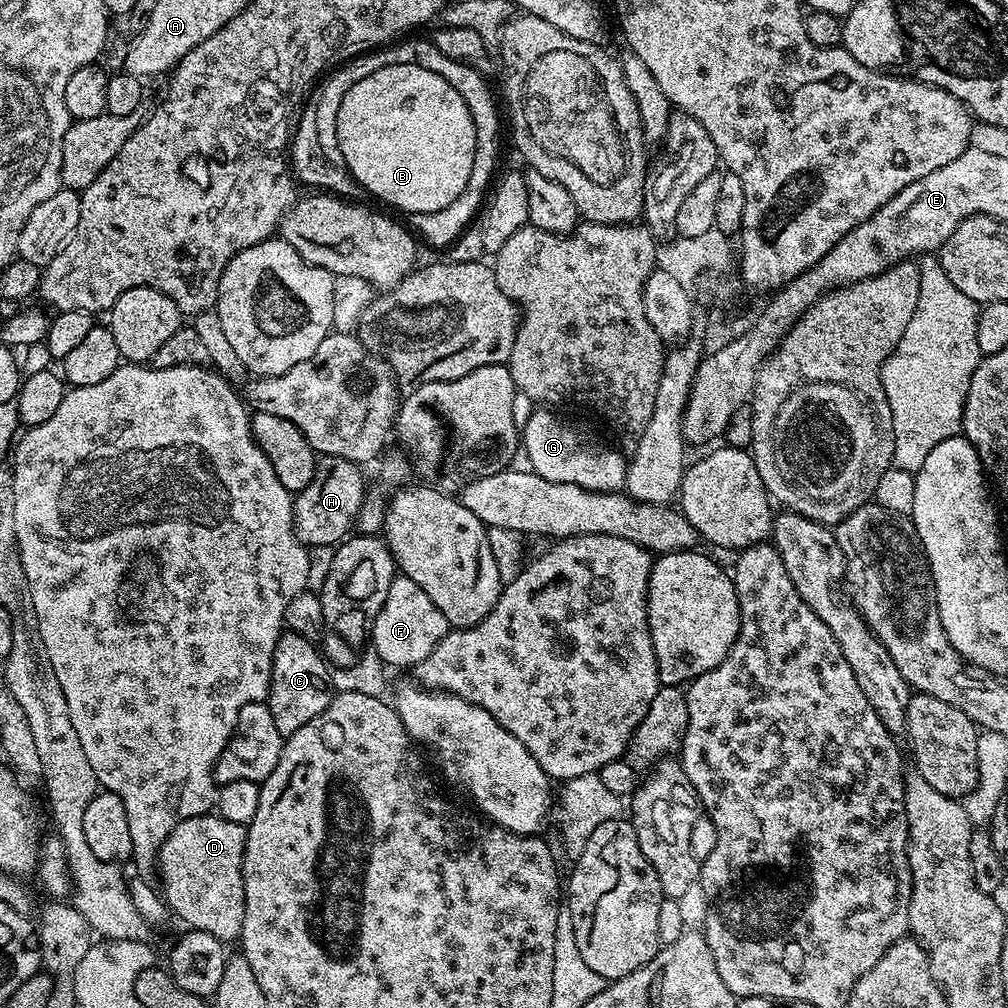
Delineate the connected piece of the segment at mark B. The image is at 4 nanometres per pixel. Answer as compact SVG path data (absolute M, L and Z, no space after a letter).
M391 64L382 70L374 70L370 78L362 78L355 86L350 86L346 90L346 98L342 98L342 106L338 110L338 126L336 133L340 139L340 149L344 159L343 167L364 188L365 193L373 194L380 200L385 200L388 204L393 204L396 208L401 208L404 214L414 212L433 212L442 210L466 190L466 182L470 182L470 170L474 170L474 150L476 149L476 131L474 130L474 118L470 118L470 110L466 110L466 102L462 102L462 94L446 82L434 70L426 70L417 64Z

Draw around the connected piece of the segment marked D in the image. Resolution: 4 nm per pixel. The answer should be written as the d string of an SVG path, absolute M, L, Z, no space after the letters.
M219 814L191 816L179 820L174 830L160 847L158 873L164 883L163 899L173 913L176 912L188 923L189 929L205 932L221 942L239 941L242 930L242 918L246 910L244 901L244 843L248 833L245 825L238 822L226 822Z

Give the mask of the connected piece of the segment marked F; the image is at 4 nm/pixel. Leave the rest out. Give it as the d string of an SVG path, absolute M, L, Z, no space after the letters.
M397 574L390 582L390 591L386 594L386 602L382 602L382 610L378 610L378 614L371 621L370 648L372 644L382 663L389 664L392 668L411 669L418 662L422 662L422 658L426 658L426 654L430 654L430 650L434 650L434 646L438 646L438 642L449 631L447 618L442 610L438 610L438 606L434 606L434 602L430 602L430 594L426 594L426 590L418 586L418 582L410 582L410 578Z

